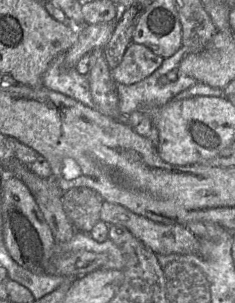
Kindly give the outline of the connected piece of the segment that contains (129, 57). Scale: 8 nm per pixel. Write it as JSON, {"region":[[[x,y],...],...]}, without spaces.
{"region":[[[132,42],[121,63],[112,69],[112,75],[117,83],[132,85],[149,77],[163,61],[164,58],[150,48]]]}

